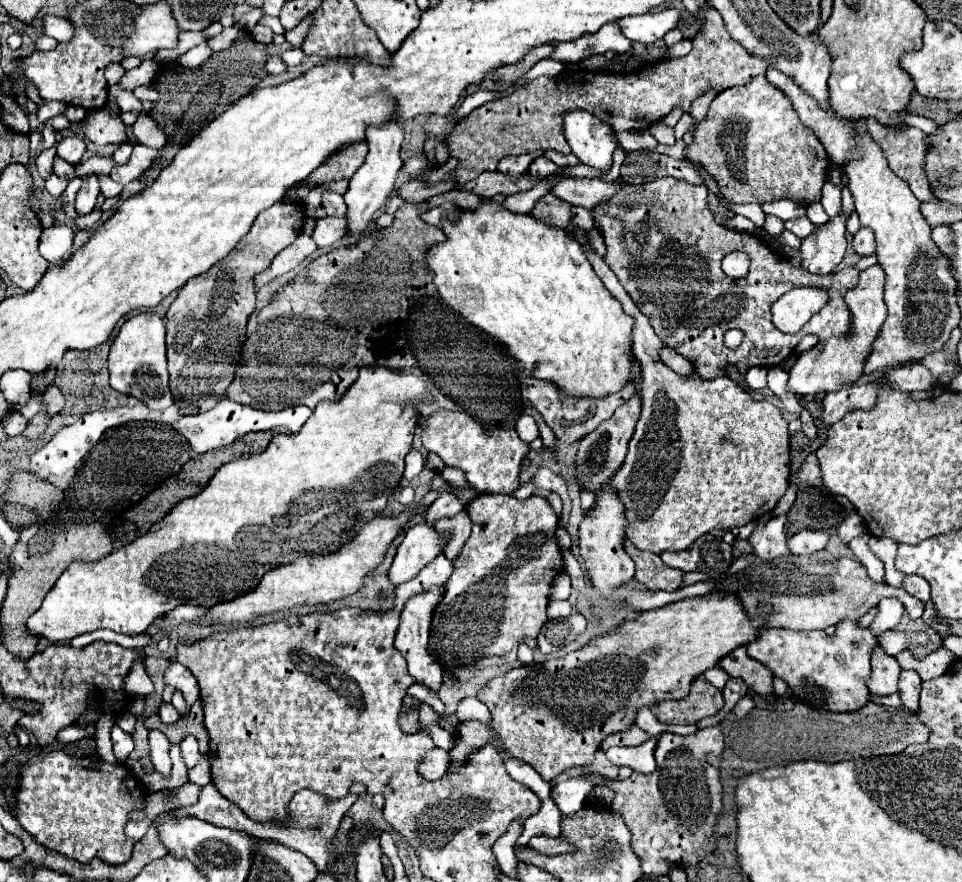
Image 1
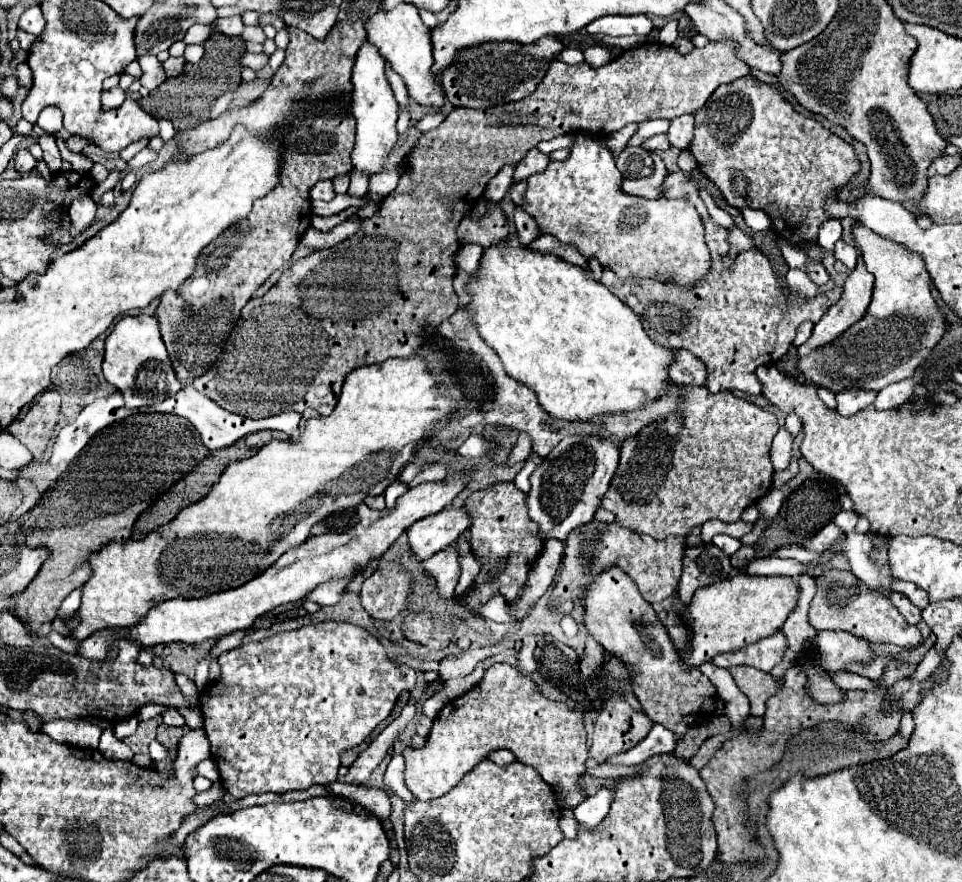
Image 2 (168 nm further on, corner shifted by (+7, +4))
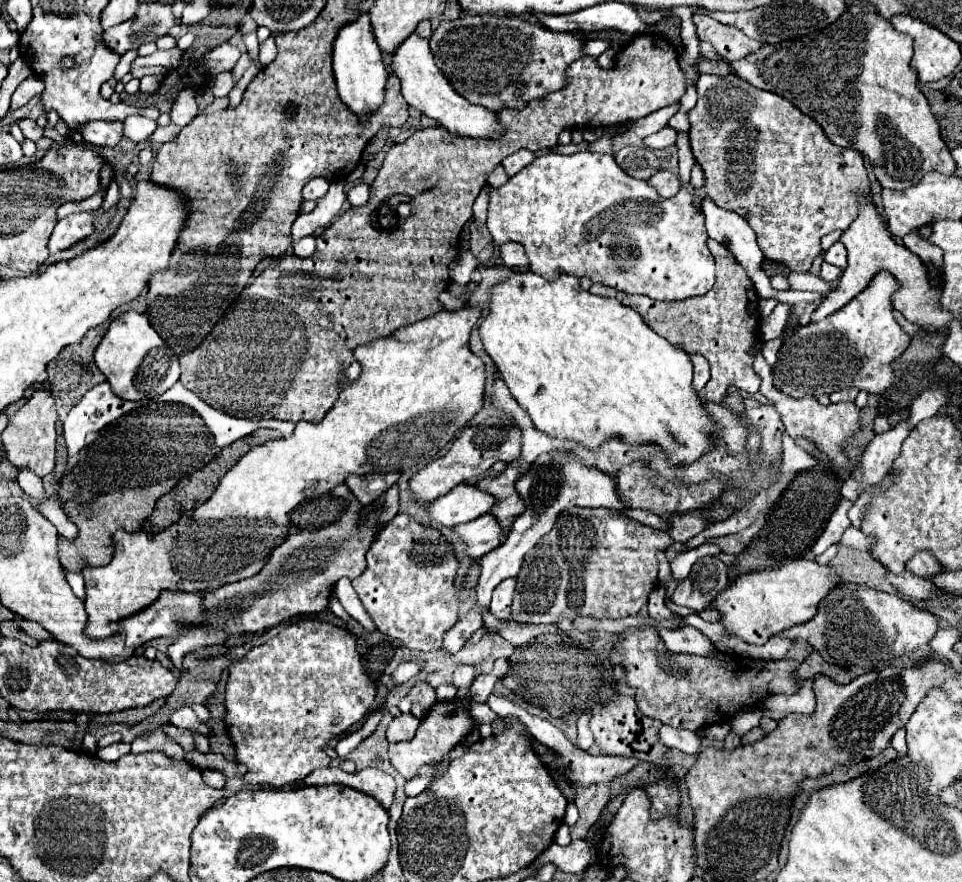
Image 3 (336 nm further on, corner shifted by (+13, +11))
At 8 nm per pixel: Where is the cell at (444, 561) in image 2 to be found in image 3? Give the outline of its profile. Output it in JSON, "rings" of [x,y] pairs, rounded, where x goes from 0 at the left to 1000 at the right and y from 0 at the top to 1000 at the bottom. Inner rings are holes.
{"rings":[[[501,584],[486,593],[474,595],[474,604],[484,613],[486,627],[493,634],[503,632],[524,613],[524,600],[511,584]]]}

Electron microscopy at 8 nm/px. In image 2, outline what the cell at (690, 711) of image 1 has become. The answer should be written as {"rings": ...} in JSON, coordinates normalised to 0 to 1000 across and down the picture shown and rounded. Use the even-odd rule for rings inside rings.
{"rings":[[[636,642],[617,653],[609,667],[607,707],[630,739],[647,744],[647,748],[659,757],[659,787],[674,814],[711,834],[715,828],[711,821],[711,810],[728,810],[730,794],[734,789],[742,789],[744,782],[726,757],[717,760],[705,753],[705,744],[701,744],[701,730],[690,707],[684,703],[680,689],[665,676],[661,662],[649,646]]]}

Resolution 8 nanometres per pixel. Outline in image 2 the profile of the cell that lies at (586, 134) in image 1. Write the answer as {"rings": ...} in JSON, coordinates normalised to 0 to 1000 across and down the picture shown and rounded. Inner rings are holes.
{"rings":[[[597,150],[593,177],[586,184],[572,184],[568,195],[549,202],[549,215],[545,220],[545,238],[553,243],[563,265],[576,265],[586,277],[597,277],[609,293],[620,290],[626,302],[632,302],[642,313],[684,313],[701,315],[709,324],[719,324],[734,313],[738,304],[738,286],[732,274],[732,259],[721,234],[709,227],[667,227],[655,224],[644,218],[647,197],[638,186],[638,177],[626,166],[624,156],[615,150]]]}

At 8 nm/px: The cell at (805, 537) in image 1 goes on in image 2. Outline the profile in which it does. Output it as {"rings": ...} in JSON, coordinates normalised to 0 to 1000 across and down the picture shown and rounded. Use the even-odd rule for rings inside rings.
{"rings":[[[863,592],[863,594],[859,594],[854,601],[850,601],[844,610],[840,610],[840,612],[836,615],[836,621],[846,624],[846,626],[854,626],[854,624],[861,624],[863,617],[865,617],[869,610],[873,610],[873,608],[875,608],[875,601],[873,601],[867,592]]]}

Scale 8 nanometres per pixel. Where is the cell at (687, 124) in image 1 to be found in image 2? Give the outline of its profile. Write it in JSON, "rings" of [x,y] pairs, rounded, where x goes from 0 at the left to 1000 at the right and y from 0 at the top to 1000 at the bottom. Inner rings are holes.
{"rings":[[[713,129],[713,132],[705,132],[696,138],[696,147],[694,147],[694,156],[696,163],[711,170],[717,161],[719,154],[719,145],[721,145],[721,132]]]}

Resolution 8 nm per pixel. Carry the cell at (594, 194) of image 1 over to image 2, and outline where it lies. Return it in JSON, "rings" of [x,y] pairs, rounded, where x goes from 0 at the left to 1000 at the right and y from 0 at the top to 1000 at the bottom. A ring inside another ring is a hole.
{"rings":[[[676,171],[676,177],[680,183],[680,197],[674,202],[665,202],[665,204],[655,204],[649,202],[644,206],[644,215],[653,222],[665,222],[665,224],[686,224],[686,211],[690,200],[694,197],[688,179],[681,171]]]}

